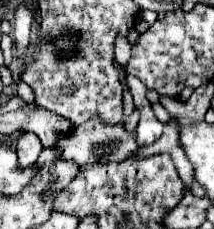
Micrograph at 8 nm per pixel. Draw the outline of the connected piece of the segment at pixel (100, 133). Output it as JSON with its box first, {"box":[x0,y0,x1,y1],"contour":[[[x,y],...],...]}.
{"box":[53,89,137,167],"contour":[[[125,89],[123,93],[123,107],[125,107],[125,115],[119,123],[105,123],[101,119],[91,119],[83,125],[77,125],[77,127],[71,127],[69,133],[61,139],[57,139],[57,143],[53,145],[59,153],[59,159],[65,159],[65,161],[75,161],[79,167],[85,167],[85,165],[91,165],[91,163],[99,163],[103,159],[103,149],[105,149],[105,161],[123,161],[123,159],[131,159],[137,155],[137,135],[135,133],[127,133],[125,131],[125,121],[127,117],[135,111],[135,105],[133,105],[133,97],[131,93]]]}

